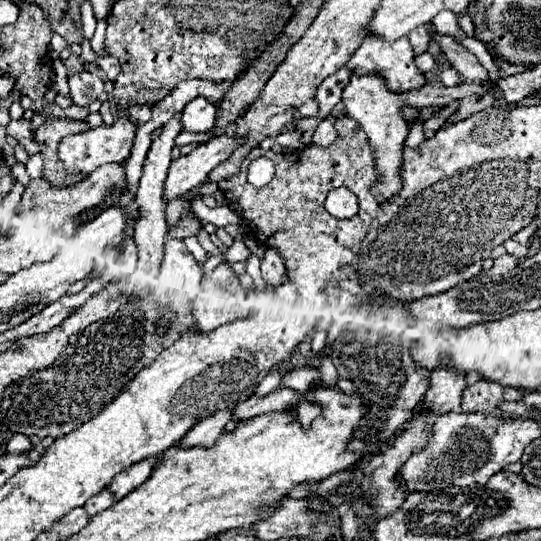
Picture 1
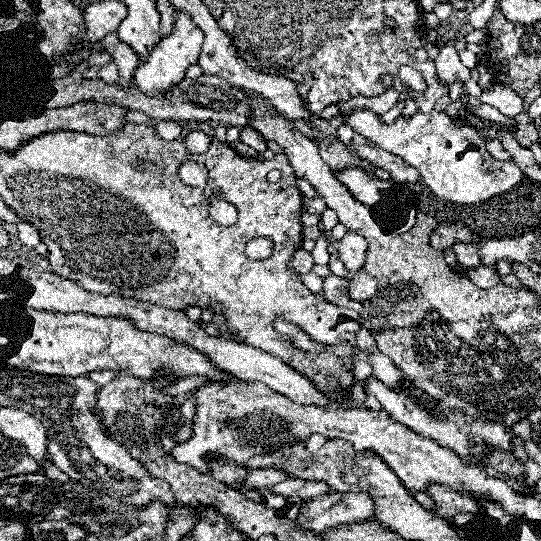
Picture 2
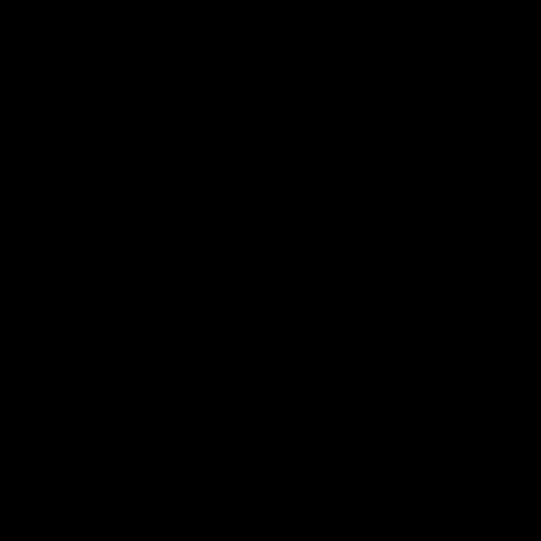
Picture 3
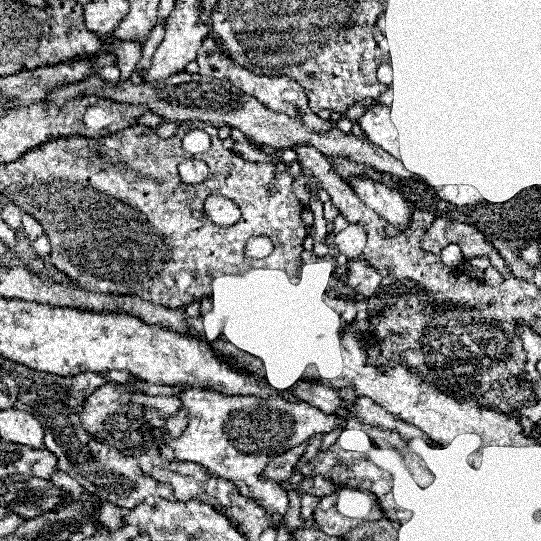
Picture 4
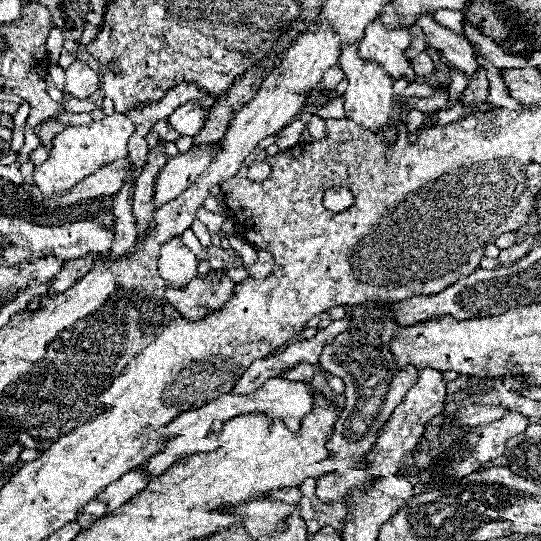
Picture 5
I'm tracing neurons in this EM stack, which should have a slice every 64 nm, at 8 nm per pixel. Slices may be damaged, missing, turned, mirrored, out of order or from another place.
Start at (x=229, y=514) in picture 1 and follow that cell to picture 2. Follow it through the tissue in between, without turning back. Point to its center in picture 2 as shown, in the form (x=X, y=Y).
(x=337, y=464)

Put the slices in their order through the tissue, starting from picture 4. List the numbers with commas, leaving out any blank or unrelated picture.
4, 2, 5, 1

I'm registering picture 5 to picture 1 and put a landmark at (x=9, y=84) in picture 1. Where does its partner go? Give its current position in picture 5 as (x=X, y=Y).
(x=6, y=83)

